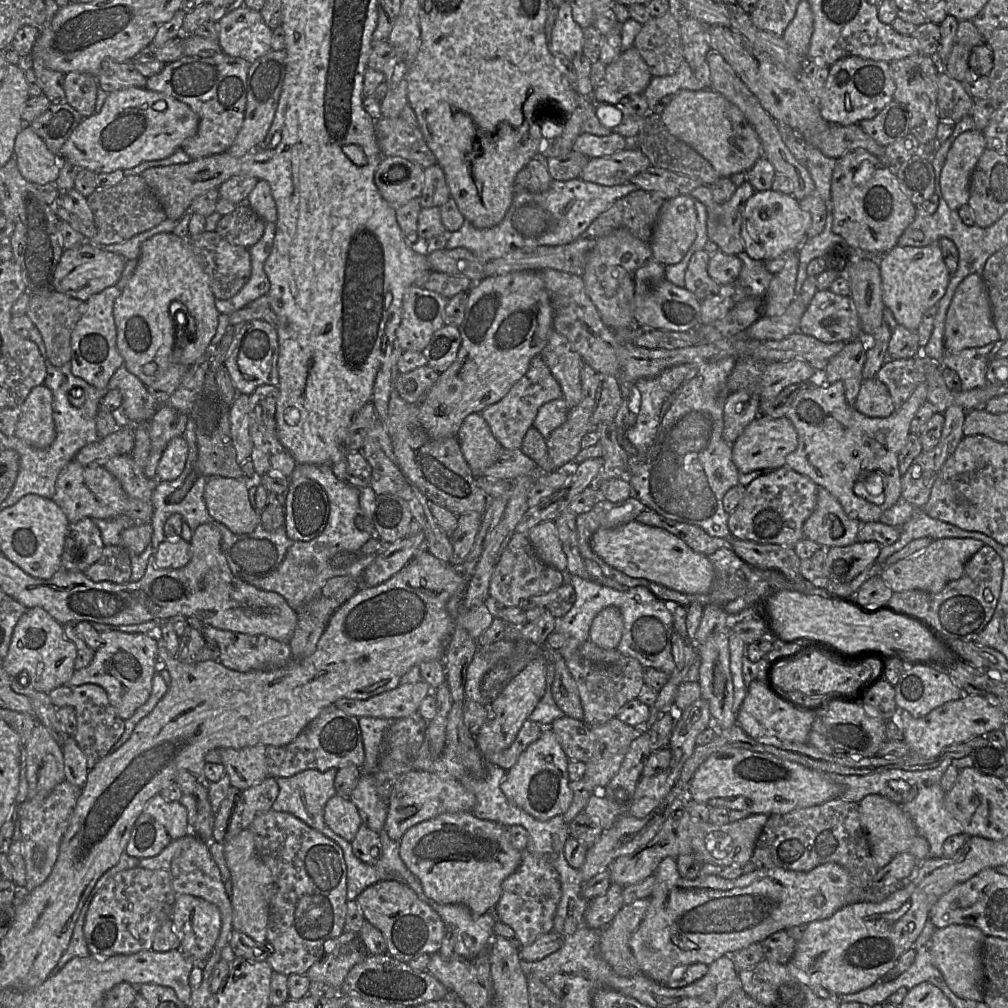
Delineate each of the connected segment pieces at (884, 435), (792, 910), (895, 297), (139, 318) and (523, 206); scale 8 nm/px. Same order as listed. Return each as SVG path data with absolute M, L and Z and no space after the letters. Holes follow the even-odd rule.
M840 381L800 391L785 415L794 425L798 436L797 447L786 456L785 466L827 490L839 501L849 518L862 524L879 521L884 511L901 498L902 476L898 455L907 442L915 414L925 402L926 381L920 383L910 397L885 418L867 417L850 406ZM863 471L882 475L883 503L869 502L854 493L854 485Z
M668 856L661 860L654 874L655 883L649 897L649 906L632 933L629 946L641 973L658 983L667 982L678 966L697 962L709 965L726 953L733 953L752 943L760 943L776 931L828 918L846 905L862 901L881 902L903 885L892 883L880 889L857 887L848 870L834 862L818 865L807 872L774 867L755 869L742 873L735 879L725 879L718 875L685 879L677 870L676 859Z
M939 242L925 247L901 247L897 245L889 252L883 254L878 264L881 273L885 307L892 311L898 325L902 325L912 331L917 331L924 313L929 308L937 305L945 294L951 279L951 274L944 262Z
M173 232L155 234L142 243L137 261L133 275L115 300L113 316L117 330L116 345L124 359L124 365L148 387L173 363L175 344L180 349L178 354L181 355L181 359L176 359L176 363L187 367L208 352L217 331L220 313L215 305L215 296L210 288L208 276L193 251L189 236L182 238ZM174 301L184 304L194 320L195 332L188 343L184 340L186 336L176 334L178 328L175 327L176 322L169 309ZM151 362L156 363L157 370L153 375L146 375L142 368Z
M579 178L568 181L552 180L544 192L531 193L525 190L514 195L503 220L492 228L477 229L465 219L462 227L450 234L445 249L466 248L482 263L488 263L514 249L566 245L577 239L618 199L635 190L637 186L633 183L603 186Z

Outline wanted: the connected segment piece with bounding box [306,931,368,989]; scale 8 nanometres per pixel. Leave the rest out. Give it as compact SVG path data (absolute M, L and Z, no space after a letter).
M344 931L337 938L329 939L324 943L324 955L308 969L306 975L311 981L324 982L340 989L351 968L367 956L368 952L359 933Z

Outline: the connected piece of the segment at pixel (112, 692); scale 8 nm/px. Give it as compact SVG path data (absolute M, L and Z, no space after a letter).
M105 631L100 633L101 645L95 651L91 663L80 670L75 670L68 686L95 684L102 687L116 712L124 721L148 700L152 679L158 672L158 637L154 634L124 633Z

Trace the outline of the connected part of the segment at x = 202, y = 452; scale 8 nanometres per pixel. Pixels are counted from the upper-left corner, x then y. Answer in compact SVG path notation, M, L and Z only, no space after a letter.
M208 368L203 387L194 401L189 416L195 423L197 444L196 473L190 474L182 486L172 493L171 501L173 503L178 503L184 499L198 476L222 476L225 478L238 479L244 475L237 462L236 451L232 443L230 405L222 399L219 393L216 385L216 371L210 371Z

